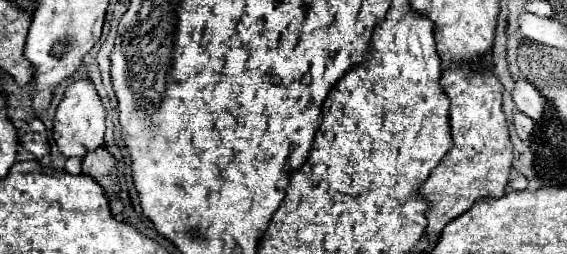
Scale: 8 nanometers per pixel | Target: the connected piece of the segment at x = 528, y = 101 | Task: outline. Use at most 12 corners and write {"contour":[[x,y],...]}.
{"contour":[[516,81],[516,107],[534,121],[546,119],[544,97],[528,81]]}

